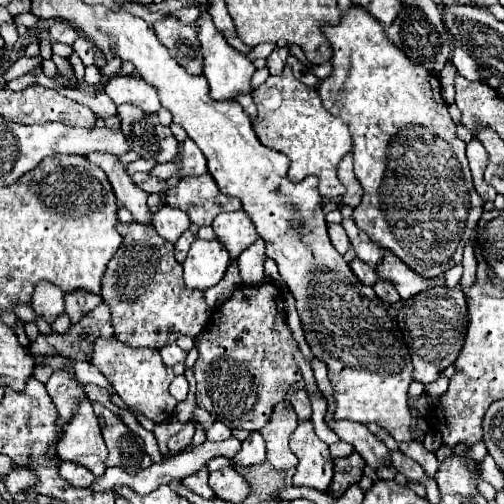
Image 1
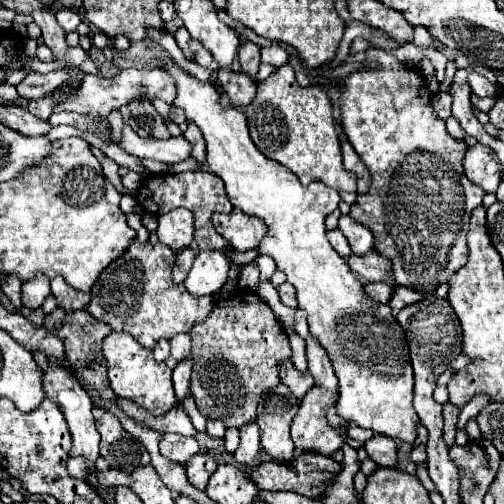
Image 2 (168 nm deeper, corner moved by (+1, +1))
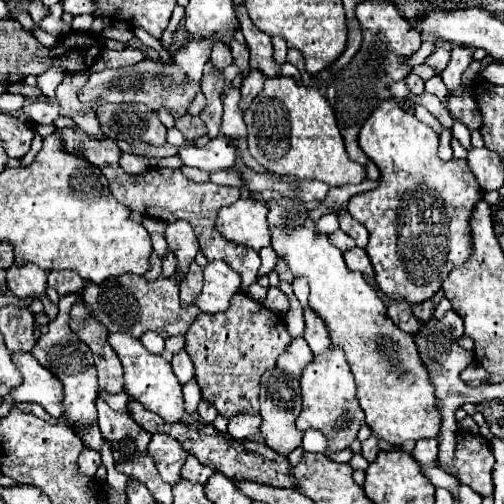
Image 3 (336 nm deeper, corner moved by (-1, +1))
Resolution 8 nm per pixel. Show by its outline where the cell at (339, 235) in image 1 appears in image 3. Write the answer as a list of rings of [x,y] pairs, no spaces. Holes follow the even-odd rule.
[[[335,231],[333,235],[329,235],[329,241],[331,241],[337,249],[341,249],[341,251],[349,251],[349,249],[355,247],[355,241],[353,241],[347,233],[343,233],[343,231]]]

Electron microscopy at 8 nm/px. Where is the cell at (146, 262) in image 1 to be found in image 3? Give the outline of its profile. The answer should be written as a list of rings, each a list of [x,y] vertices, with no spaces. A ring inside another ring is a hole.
[[[125,273],[119,277],[109,277],[99,285],[87,285],[83,289],[83,305],[95,315],[109,333],[129,333],[133,337],[141,337],[145,331],[155,331],[163,339],[173,337],[173,335],[185,335],[195,317],[199,317],[199,309],[195,305],[191,307],[181,307],[179,303],[179,293],[177,293],[177,279],[163,279],[159,277],[157,281],[149,283],[145,277]],[[91,289],[91,293],[89,293]],[[91,301],[91,305],[89,305]]]

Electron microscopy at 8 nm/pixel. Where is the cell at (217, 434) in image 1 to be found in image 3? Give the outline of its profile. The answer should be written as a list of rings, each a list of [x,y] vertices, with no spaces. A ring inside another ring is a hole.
[[[201,399],[201,401],[199,401],[197,413],[199,413],[199,417],[201,417],[205,423],[213,423],[215,417],[217,417],[217,409],[215,409],[207,399]]]

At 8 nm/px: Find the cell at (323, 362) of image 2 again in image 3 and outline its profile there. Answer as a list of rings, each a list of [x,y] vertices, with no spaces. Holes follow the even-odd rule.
[[[305,307],[303,315],[305,315],[305,333],[303,333],[303,337],[309,343],[313,355],[325,353],[331,345],[331,341],[327,337],[327,327],[323,325],[323,321],[319,321],[319,317],[315,317],[315,311],[311,307]]]

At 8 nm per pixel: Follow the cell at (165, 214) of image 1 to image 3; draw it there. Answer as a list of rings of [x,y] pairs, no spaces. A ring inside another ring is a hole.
[[[175,221],[167,227],[165,239],[169,243],[169,249],[177,257],[177,277],[181,281],[183,275],[187,275],[187,269],[189,269],[191,261],[199,253],[199,243],[197,243],[195,231],[193,231],[191,223]]]

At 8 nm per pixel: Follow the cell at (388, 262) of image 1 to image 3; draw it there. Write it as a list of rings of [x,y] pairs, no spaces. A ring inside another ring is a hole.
[[[355,247],[355,249],[347,251],[347,253],[343,253],[343,259],[345,259],[345,265],[347,265],[351,271],[361,273],[361,275],[365,275],[367,279],[373,277],[373,267],[371,267],[371,261],[369,261],[365,249]]]

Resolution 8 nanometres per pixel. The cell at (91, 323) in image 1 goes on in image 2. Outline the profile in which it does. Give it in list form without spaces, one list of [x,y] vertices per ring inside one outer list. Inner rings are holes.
[[[57,307],[51,315],[45,317],[43,327],[53,333],[55,337],[59,337],[65,343],[65,353],[67,359],[71,361],[71,365],[77,369],[77,373],[83,377],[83,381],[87,381],[89,385],[93,385],[105,399],[113,399],[113,391],[107,383],[107,367],[101,355],[101,341],[105,335],[111,333],[111,327],[105,325],[103,321],[95,319],[93,315],[89,315],[87,311],[73,311],[73,313],[65,313],[61,307]]]

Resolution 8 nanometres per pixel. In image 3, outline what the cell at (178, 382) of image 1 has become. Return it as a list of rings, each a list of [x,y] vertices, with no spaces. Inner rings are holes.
[[[181,349],[179,353],[173,355],[171,365],[173,365],[173,371],[175,371],[175,375],[177,375],[177,379],[179,379],[181,383],[187,383],[189,379],[195,377],[193,363],[191,363],[191,359],[189,359],[189,355],[187,355],[185,349]]]

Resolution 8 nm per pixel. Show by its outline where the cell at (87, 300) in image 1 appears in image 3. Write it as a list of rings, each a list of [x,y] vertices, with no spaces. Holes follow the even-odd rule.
[[[51,271],[49,273],[49,287],[53,287],[59,295],[81,293],[83,291],[83,277],[73,271]]]

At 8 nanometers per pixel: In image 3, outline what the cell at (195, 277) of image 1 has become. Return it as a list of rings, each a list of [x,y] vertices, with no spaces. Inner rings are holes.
[[[211,261],[205,267],[205,285],[197,297],[197,307],[203,313],[219,313],[231,305],[231,297],[239,291],[239,273],[235,273],[225,261]]]

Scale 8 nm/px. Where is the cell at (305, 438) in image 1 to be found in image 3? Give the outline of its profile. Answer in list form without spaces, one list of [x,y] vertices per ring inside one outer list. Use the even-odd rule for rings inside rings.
[[[331,345],[329,351],[323,353],[323,357],[313,357],[311,365],[307,365],[307,369],[301,375],[301,395],[303,411],[297,419],[299,431],[321,431],[327,437],[331,451],[347,449],[357,439],[357,431],[359,425],[365,421],[365,413],[355,397],[355,381],[347,365],[345,353],[341,349],[335,349],[335,345]]]

